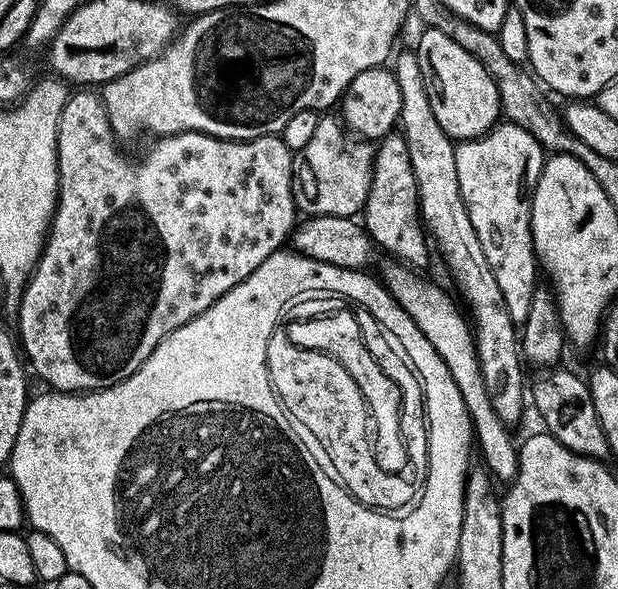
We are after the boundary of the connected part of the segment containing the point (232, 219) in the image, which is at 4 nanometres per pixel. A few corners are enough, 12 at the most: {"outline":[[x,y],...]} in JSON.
{"outline":[[93,90],[16,304],[56,391],[141,369],[283,250],[292,152],[163,135]]}

